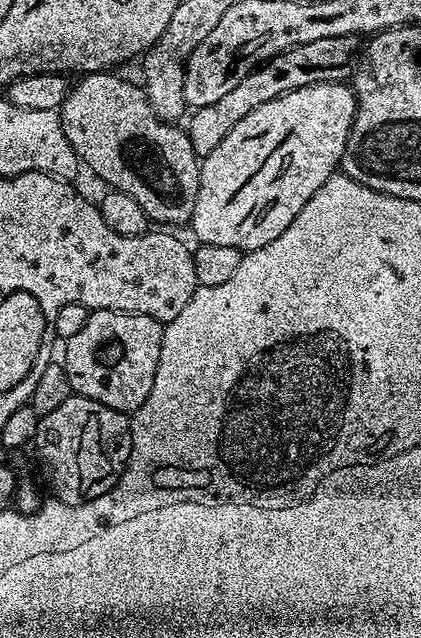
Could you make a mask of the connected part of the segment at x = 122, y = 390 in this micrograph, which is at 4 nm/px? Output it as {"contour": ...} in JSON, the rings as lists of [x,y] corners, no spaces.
{"contour":[[[107,308],[91,311],[88,322],[84,322],[83,328],[72,334],[72,338],[64,344],[64,367],[68,374],[71,393],[92,398],[117,412],[133,414],[152,390],[152,378],[156,378],[156,366],[160,362],[163,327],[163,321],[153,320],[135,312],[117,312]]]}

